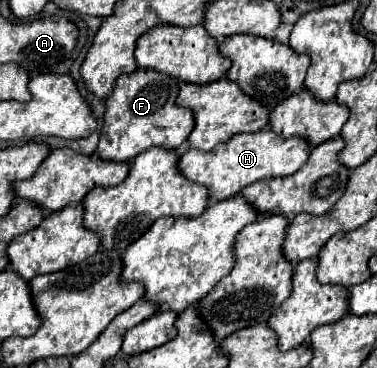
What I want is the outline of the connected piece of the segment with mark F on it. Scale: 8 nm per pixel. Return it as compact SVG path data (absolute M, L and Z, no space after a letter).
M140 68L132 74L120 76L110 96L106 98L104 126L96 154L102 160L130 162L140 152L146 152L150 148L178 150L180 144L184 144L184 138L188 138L188 130L192 130L192 114L176 106L176 90L176 78L150 68Z

